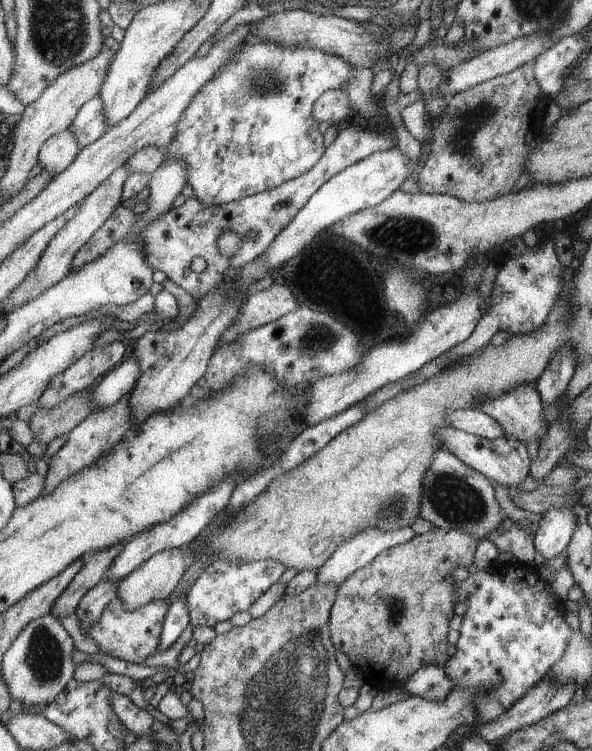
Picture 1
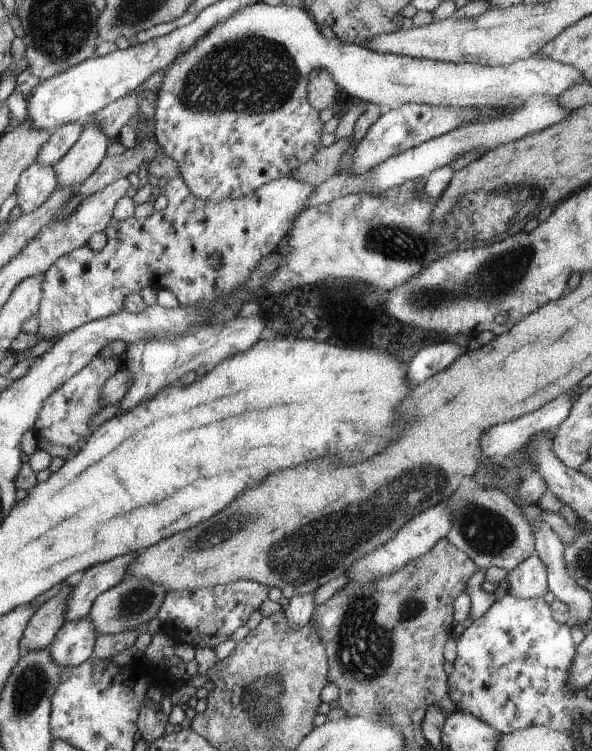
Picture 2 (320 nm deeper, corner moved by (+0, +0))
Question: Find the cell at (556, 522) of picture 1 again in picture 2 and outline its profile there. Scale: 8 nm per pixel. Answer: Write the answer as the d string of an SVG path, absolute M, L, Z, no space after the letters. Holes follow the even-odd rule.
M533 553L508 574L508 594L516 598L539 598L549 591L547 570L538 554Z

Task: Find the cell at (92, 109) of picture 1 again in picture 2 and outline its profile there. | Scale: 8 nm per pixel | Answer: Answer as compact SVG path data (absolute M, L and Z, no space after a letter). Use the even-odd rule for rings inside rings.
M83 121L72 122L58 128L41 147L37 162L42 166L54 167L74 147L84 130Z

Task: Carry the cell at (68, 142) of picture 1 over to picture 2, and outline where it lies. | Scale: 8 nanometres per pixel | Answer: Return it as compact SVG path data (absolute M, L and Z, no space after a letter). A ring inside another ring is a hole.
M37 161L21 175L20 187L16 191L21 213L28 214L40 208L59 184L52 166L42 166Z

